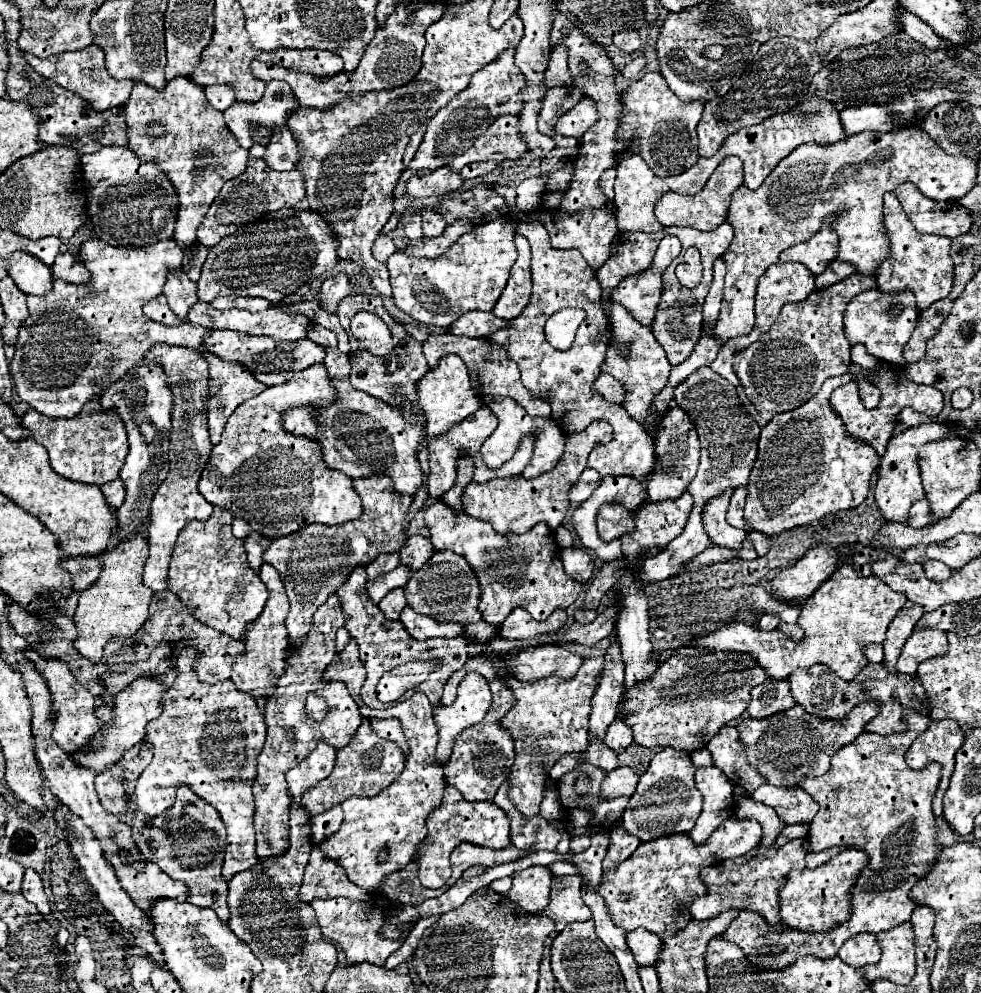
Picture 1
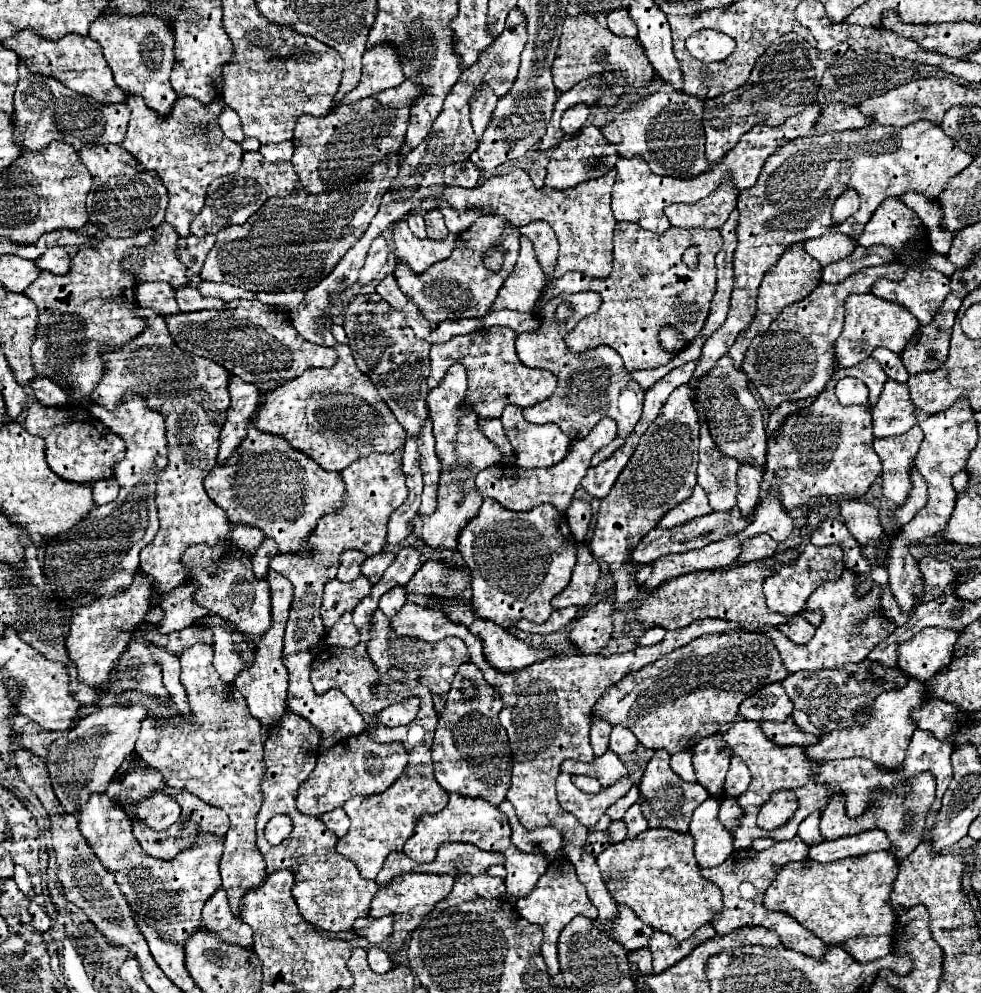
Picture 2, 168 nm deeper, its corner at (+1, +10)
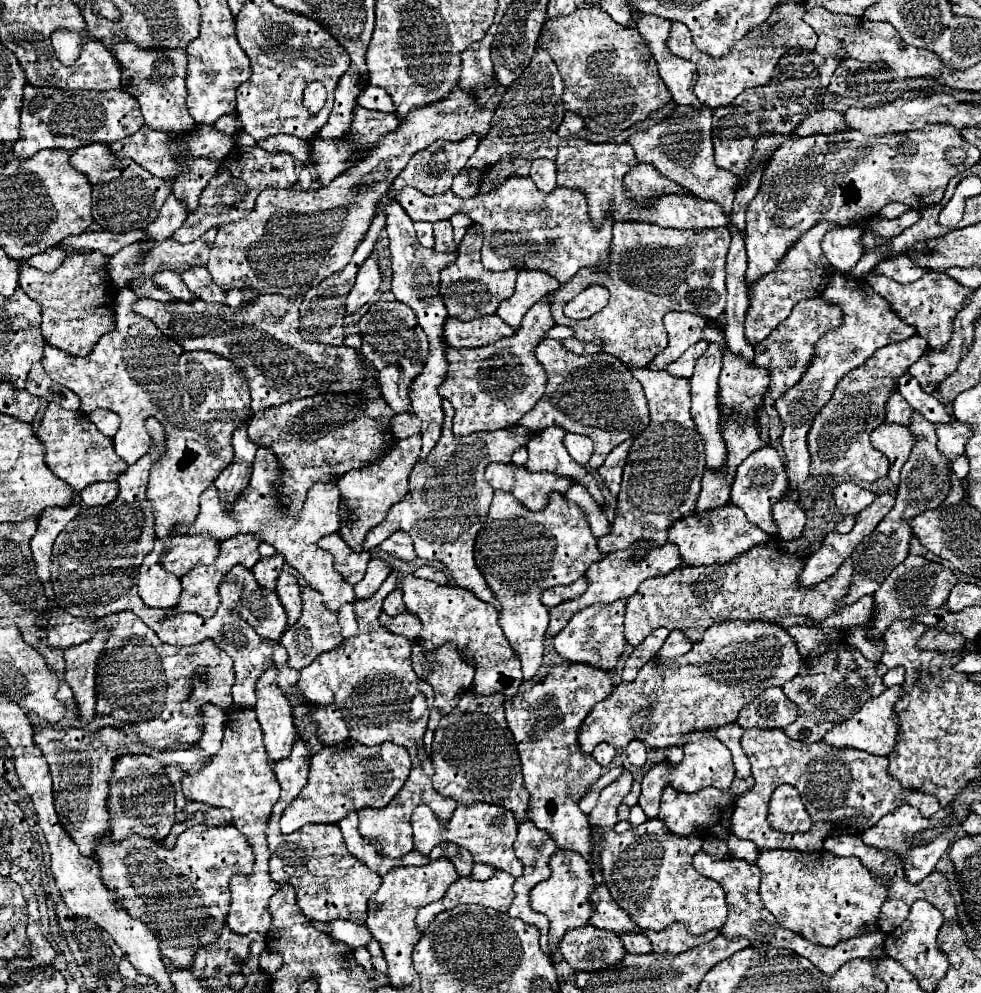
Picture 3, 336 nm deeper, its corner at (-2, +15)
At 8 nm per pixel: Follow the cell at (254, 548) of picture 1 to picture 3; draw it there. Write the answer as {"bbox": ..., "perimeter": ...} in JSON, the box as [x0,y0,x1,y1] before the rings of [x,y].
{"bbox":[253,552,285,590],"perimeter":[[[277,552],[275,556],[269,556],[269,558],[261,558],[259,564],[253,566],[253,574],[255,574],[255,580],[267,588],[267,590],[275,590],[275,580],[279,576],[279,572],[283,570],[283,564],[285,564],[285,558]]]}

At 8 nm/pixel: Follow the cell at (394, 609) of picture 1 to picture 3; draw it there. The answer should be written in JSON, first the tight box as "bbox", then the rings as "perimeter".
{"bbox":[383,590,405,616],"perimeter":[[[393,590],[385,600],[383,600],[383,612],[389,616],[397,616],[399,612],[405,612],[405,604],[403,604],[403,596],[397,590]]]}

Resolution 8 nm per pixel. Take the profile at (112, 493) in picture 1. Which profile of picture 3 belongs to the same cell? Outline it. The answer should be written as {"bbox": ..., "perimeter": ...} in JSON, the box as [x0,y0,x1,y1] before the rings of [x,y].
{"bbox":[81,482,119,506],"perimeter":[[[95,482],[95,484],[87,486],[87,488],[81,492],[81,500],[83,500],[87,506],[105,506],[105,504],[109,504],[111,500],[115,500],[117,492],[119,492],[117,482]]]}

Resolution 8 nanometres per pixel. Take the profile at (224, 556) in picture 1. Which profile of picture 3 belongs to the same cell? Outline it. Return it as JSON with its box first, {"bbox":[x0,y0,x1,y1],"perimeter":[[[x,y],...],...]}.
{"bbox":[221,564,287,642],"perimeter":[[[235,564],[227,576],[223,576],[221,584],[231,580],[243,586],[241,598],[233,610],[235,616],[241,616],[245,622],[249,622],[259,636],[277,642],[287,628],[287,616],[277,594],[259,586],[253,572],[241,564]]]}

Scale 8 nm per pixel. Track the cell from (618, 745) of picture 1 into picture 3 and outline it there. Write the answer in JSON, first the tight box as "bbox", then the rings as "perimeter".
{"bbox":[625,740,647,766],"perimeter":[[[631,740],[627,746],[625,746],[625,752],[627,752],[627,758],[633,766],[643,766],[645,760],[647,760],[647,750],[643,746],[641,740]]]}

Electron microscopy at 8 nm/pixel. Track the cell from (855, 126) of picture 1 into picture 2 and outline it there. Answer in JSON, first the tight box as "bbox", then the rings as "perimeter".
{"bbox":[816,103,872,131],"perimeter":[[[828,103],[822,107],[820,117],[816,119],[816,129],[820,131],[848,131],[870,125],[872,119],[864,117],[858,107],[846,103]]]}

